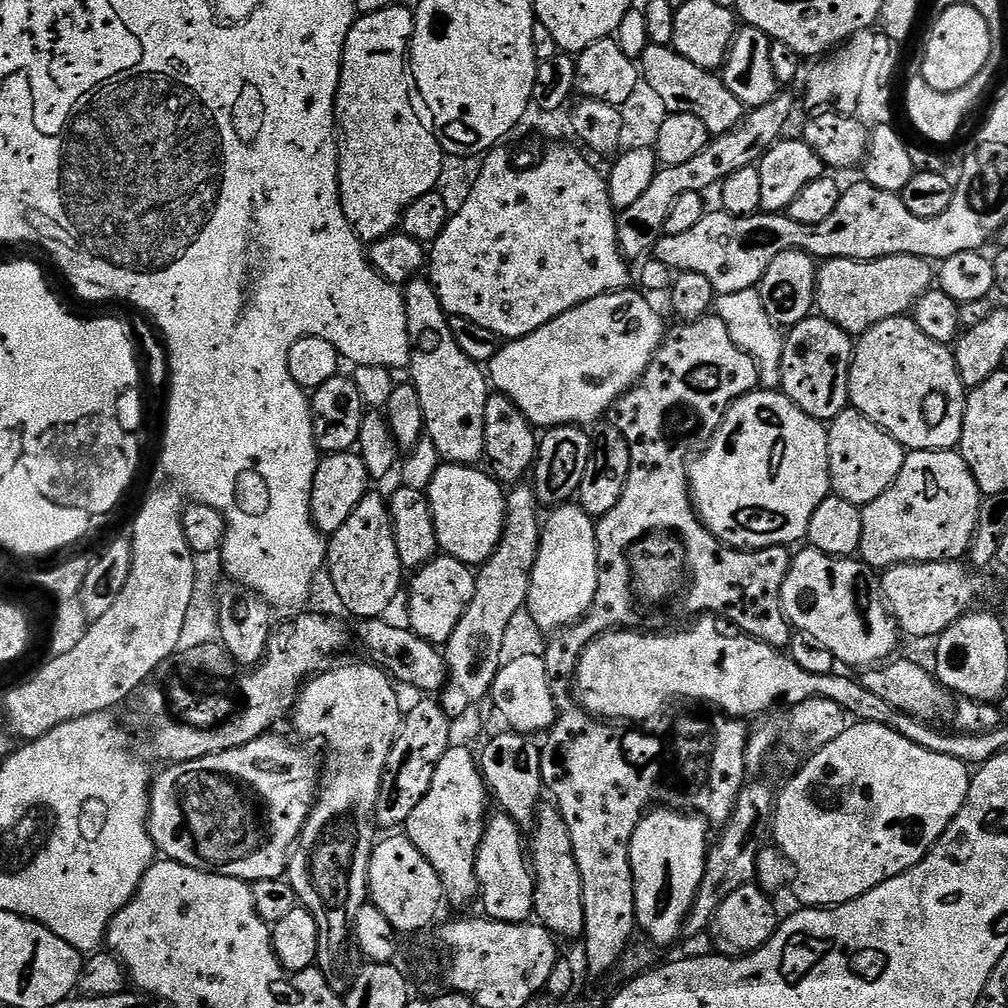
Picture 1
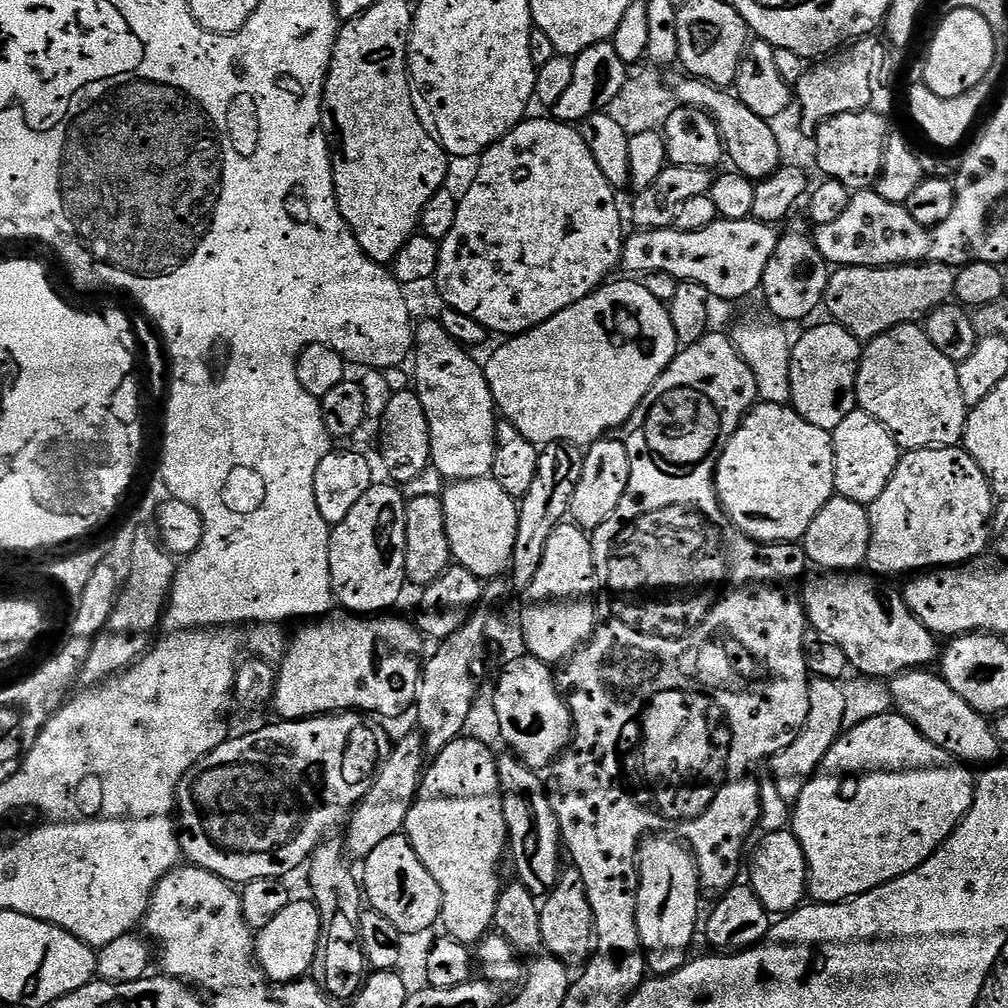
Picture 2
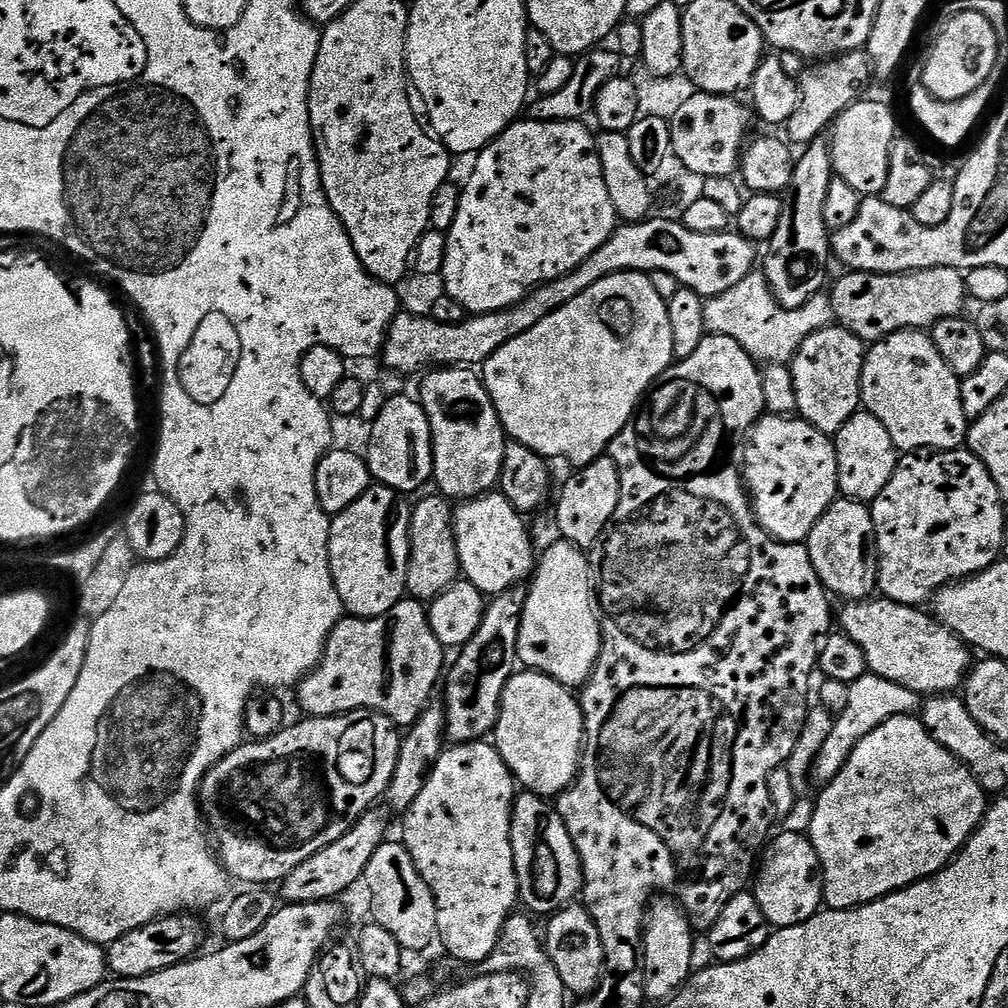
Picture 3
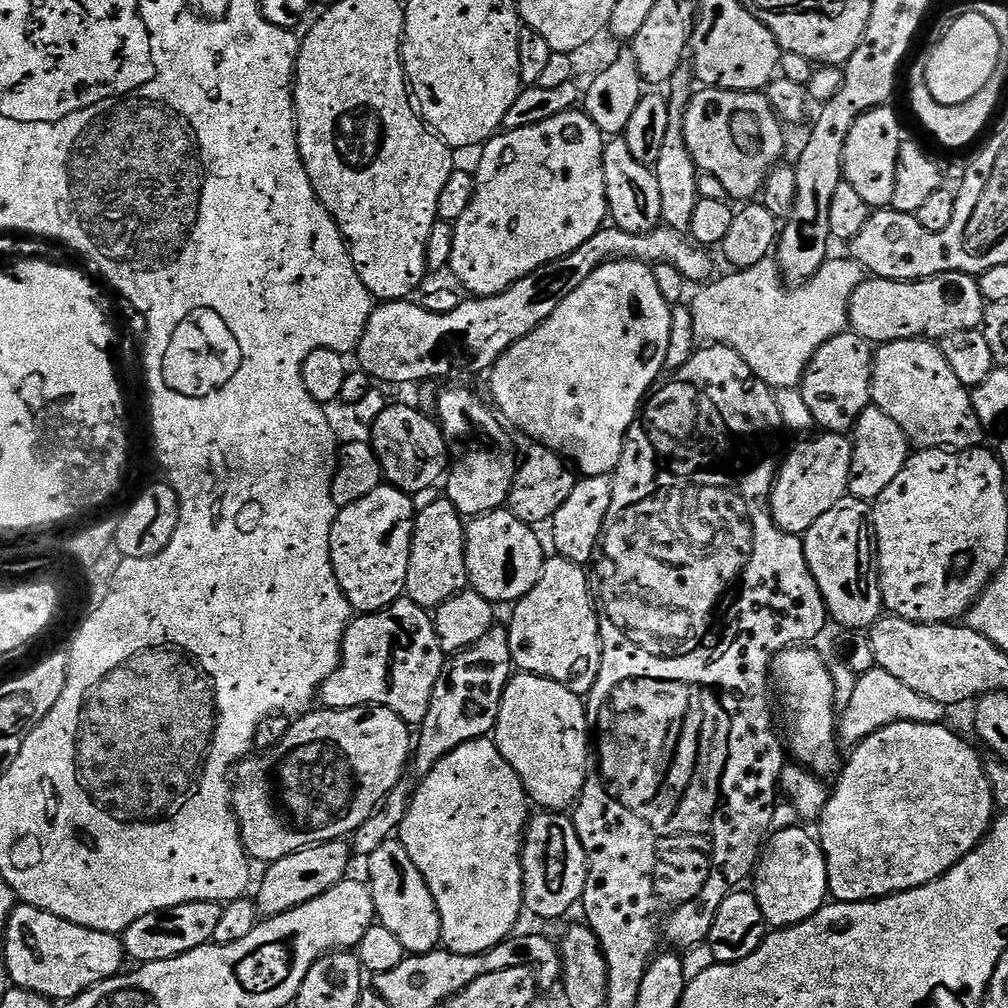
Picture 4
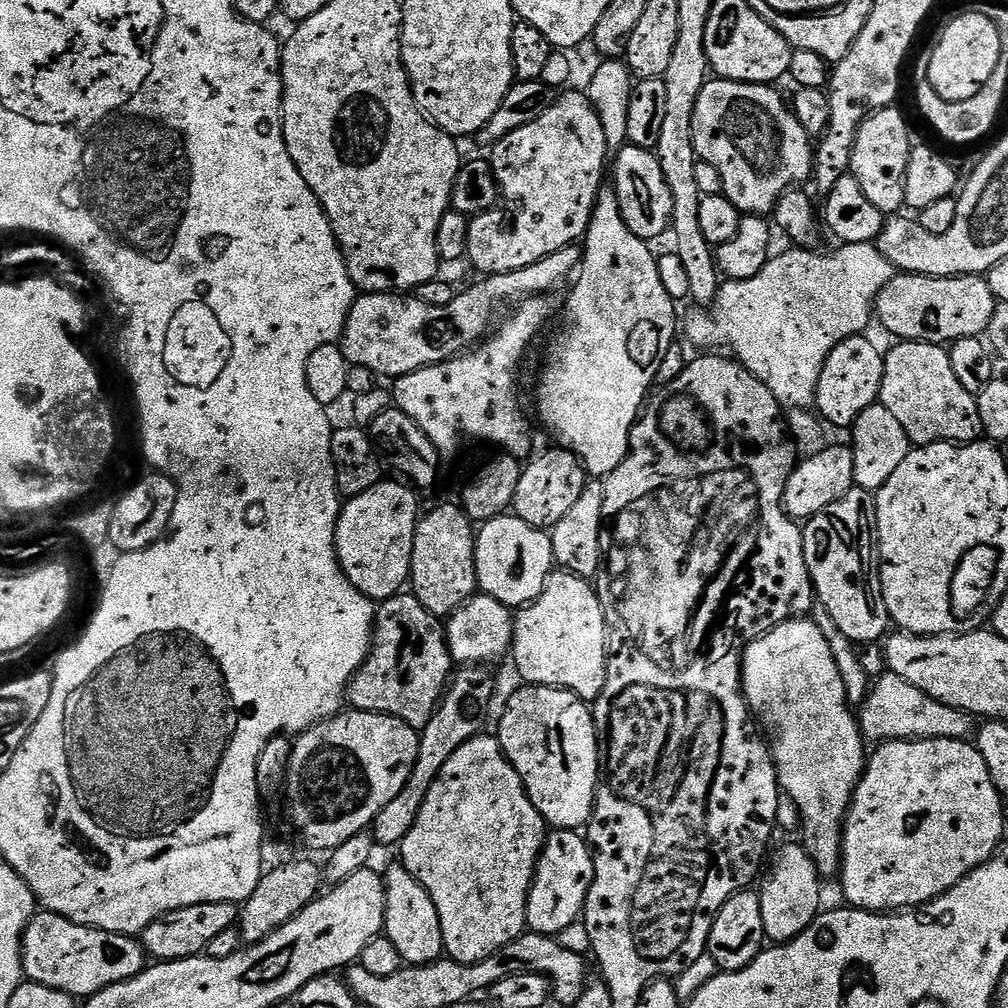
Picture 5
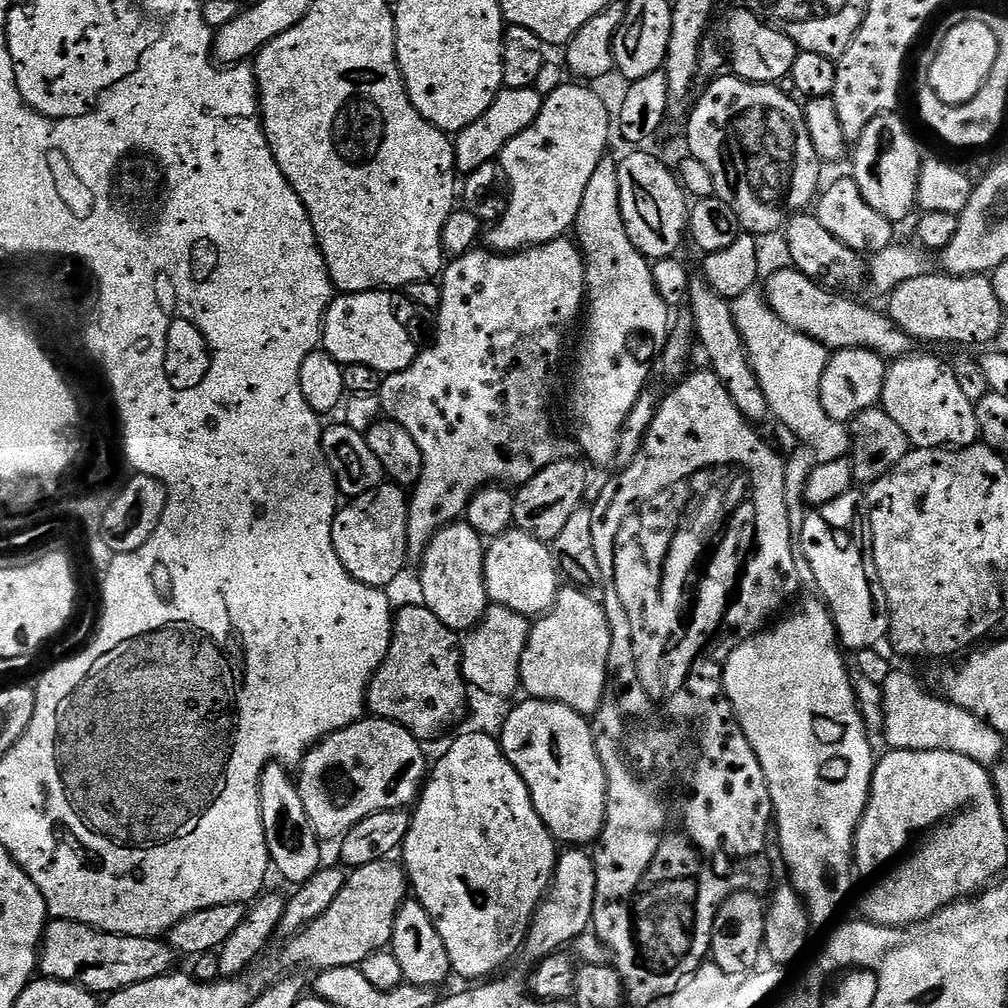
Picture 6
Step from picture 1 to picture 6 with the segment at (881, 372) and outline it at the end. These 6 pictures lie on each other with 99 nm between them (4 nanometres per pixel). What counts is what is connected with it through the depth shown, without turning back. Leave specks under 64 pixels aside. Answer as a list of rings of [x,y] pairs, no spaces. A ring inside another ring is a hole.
[[[909,354],[897,359],[884,373],[882,407],[906,434],[909,445],[916,448],[969,447],[980,440],[976,405],[962,394],[952,364],[943,364],[936,356]]]

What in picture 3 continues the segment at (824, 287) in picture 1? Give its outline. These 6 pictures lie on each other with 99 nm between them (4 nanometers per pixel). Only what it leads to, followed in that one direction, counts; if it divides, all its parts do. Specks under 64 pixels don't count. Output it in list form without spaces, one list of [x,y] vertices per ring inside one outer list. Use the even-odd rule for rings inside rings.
[[[923,268],[917,272],[854,272],[843,273],[845,276],[833,283],[830,288],[832,297],[832,315],[835,323],[847,332],[853,332],[859,340],[875,342],[895,332],[909,330],[928,330],[940,320],[961,315],[965,311],[964,300],[969,299],[966,276],[959,268]]]

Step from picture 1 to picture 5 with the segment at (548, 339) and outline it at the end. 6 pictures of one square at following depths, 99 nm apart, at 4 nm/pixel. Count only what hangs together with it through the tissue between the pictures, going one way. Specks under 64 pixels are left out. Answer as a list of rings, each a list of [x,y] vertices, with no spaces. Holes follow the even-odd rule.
[[[601,187],[592,211],[592,217],[588,223],[588,229],[584,231],[582,259],[578,275],[571,285],[571,288],[573,287],[572,293],[569,294],[568,305],[564,308],[564,329],[557,334],[556,341],[553,342],[552,349],[548,352],[548,361],[544,364],[544,373],[541,374],[540,381],[536,384],[536,412],[540,415],[541,422],[552,431],[552,436],[556,439],[553,441],[559,447],[565,448],[567,452],[573,452],[583,464],[584,471],[592,478],[607,478],[614,470],[618,470],[620,463],[627,458],[628,439],[632,433],[632,428],[650,396],[648,387],[652,388],[655,385],[655,375],[658,374],[658,368],[665,358],[666,352],[677,339],[676,332],[678,336],[677,301],[672,300],[670,294],[666,294],[666,286],[662,286],[662,278],[658,274],[658,266],[656,265],[657,253],[652,253],[648,248],[651,247],[646,241],[635,236],[626,226],[626,222],[622,218],[620,203],[616,197],[615,187]]]

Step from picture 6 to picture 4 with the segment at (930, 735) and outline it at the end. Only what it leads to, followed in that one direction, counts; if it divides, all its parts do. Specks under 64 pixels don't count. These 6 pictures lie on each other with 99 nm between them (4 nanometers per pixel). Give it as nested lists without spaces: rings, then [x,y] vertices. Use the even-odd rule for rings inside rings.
[[[874,667],[856,680],[852,693],[848,696],[848,705],[843,705],[838,716],[838,740],[841,745],[855,746],[861,744],[870,734],[882,730],[886,726],[902,722],[915,724],[939,724],[942,717],[942,706],[934,702],[934,698],[922,698],[922,694],[914,694],[910,686],[902,686],[894,674],[886,674],[886,670]]]

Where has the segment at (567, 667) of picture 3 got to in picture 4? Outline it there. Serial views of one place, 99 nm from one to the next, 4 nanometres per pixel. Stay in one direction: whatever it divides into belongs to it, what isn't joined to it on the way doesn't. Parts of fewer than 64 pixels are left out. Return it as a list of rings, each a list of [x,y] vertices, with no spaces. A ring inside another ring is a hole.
[[[553,555],[545,559],[544,569],[534,586],[520,600],[515,601],[516,613],[506,624],[512,663],[520,672],[541,676],[547,680],[566,686],[578,697],[584,698],[591,693],[594,682],[602,675],[602,653],[600,651],[600,622],[598,609],[590,591],[590,576],[581,565],[566,558]]]

